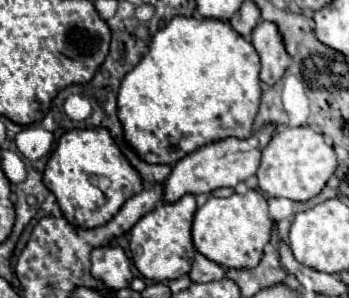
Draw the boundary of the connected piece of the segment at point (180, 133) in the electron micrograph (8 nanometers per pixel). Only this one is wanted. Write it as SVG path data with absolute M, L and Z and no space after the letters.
M173 17L159 29L147 55L125 75L117 95L117 115L123 125L127 145L149 163L173 165L185 155L227 137L247 139L253 133L253 121L259 109L259 57L253 45L237 35L227 21Z

